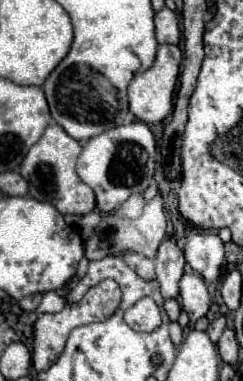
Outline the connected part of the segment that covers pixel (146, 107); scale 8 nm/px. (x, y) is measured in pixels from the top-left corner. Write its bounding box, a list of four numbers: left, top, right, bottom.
[128,45,181,123]

